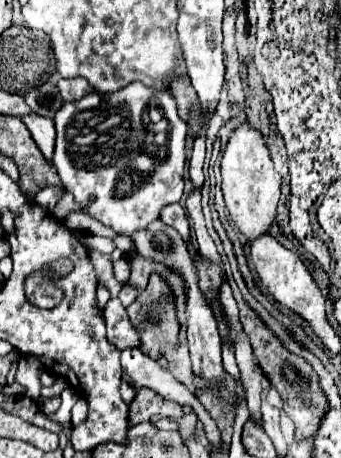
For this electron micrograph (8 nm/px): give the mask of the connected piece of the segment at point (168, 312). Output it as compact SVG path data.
M152 275L150 277L150 283L148 287L138 295L138 299L128 305L128 317L134 325L134 329L138 331L140 339L144 341L144 345L140 347L146 355L158 359L162 355L162 347L166 343L176 343L176 335L178 335L178 321L176 321L176 311L174 311L174 299L172 299L172 293L168 289L168 285L158 277L158 275Z

